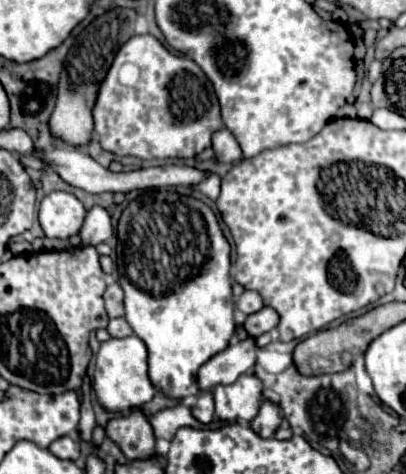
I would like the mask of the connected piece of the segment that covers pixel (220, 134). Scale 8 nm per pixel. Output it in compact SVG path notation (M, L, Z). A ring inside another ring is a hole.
M220 128L218 132L212 134L212 148L220 162L232 162L242 158L242 148L228 128Z

